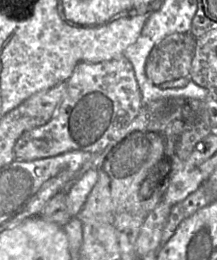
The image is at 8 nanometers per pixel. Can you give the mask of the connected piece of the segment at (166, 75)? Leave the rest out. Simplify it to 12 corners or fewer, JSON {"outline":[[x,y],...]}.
{"outline":[[166,36],[148,56],[156,86],[189,77],[196,38]]}

